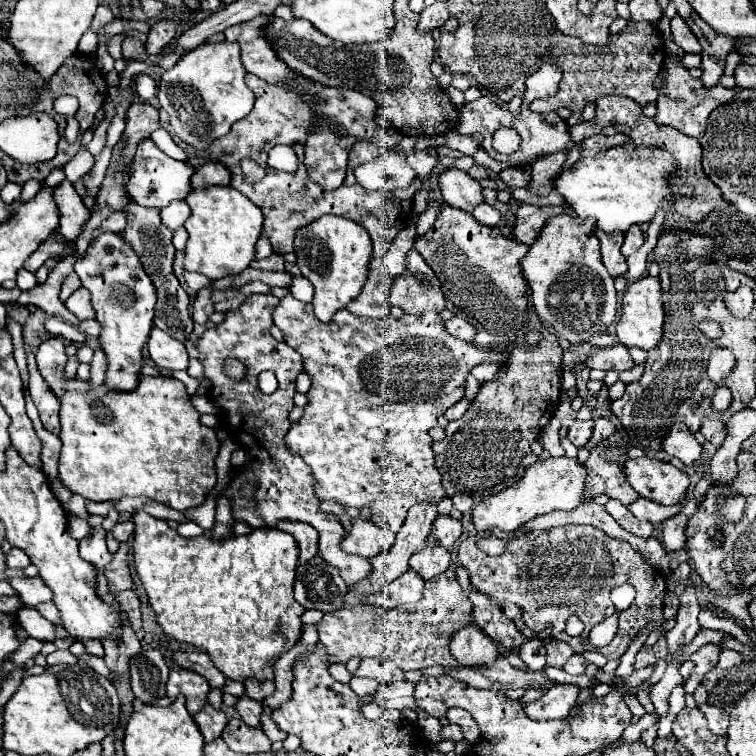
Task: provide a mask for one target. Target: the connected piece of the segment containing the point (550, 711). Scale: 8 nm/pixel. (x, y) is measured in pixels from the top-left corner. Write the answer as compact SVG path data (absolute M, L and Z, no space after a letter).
M568 683L556 685L554 689L544 693L540 697L540 701L526 703L522 709L524 709L526 717L530 717L532 721L564 719L568 715L568 711L574 707L578 691L580 691L580 687L576 687L576 685L568 685Z

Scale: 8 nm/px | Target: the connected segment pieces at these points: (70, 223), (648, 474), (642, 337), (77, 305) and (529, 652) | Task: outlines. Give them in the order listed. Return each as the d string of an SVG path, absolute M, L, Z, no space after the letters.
M64 181L54 189L54 199L60 209L60 233L68 241L76 241L82 233L84 223L90 219L88 207L82 203L80 195L74 191L70 181Z
M638 457L626 459L622 469L628 483L640 497L660 505L676 505L686 497L690 479L670 463L652 457Z
M646 275L640 281L628 285L622 297L622 309L620 309L620 319L616 323L616 335L620 343L626 347L640 347L644 351L650 351L660 345L662 327L664 327L664 307L662 307L660 283L656 277Z
M78 289L74 291L64 305L78 317L78 319L94 319L94 309L90 309L90 293L86 293L86 289Z
M532 639L520 647L520 659L530 671L542 671L546 665L546 649L540 639Z

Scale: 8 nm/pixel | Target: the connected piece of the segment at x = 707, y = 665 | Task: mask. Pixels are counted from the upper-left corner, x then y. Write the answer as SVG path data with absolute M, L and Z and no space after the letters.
M704 645L696 653L692 653L690 659L694 663L694 673L684 682L684 690L687 694L693 695L694 689L702 683L704 675L718 663L720 653L722 653L720 645Z

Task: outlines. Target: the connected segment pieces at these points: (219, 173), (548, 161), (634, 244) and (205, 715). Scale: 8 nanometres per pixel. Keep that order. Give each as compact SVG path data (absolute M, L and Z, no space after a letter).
M208 163L198 167L198 173L192 177L192 181L202 181L202 185L230 185L230 171L224 165Z
M566 151L560 153L550 153L542 159L538 159L532 165L532 181L530 181L530 191L538 195L546 195L552 191L552 179L556 173L560 173L562 163L566 161Z
M632 225L624 235L624 245L622 245L622 255L630 257L634 251L638 251L644 243L644 233L640 231L638 225Z
M206 705L202 711L194 713L194 721L198 723L202 735L206 741L214 741L220 737L222 729L226 727L228 719L224 715L224 711L216 711L212 705Z

